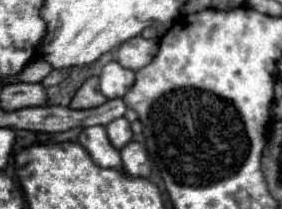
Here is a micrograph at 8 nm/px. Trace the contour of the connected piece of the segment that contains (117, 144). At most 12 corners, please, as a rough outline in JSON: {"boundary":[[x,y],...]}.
{"boundary":[[118,118],[106,126],[116,150],[132,140],[130,122]]}

